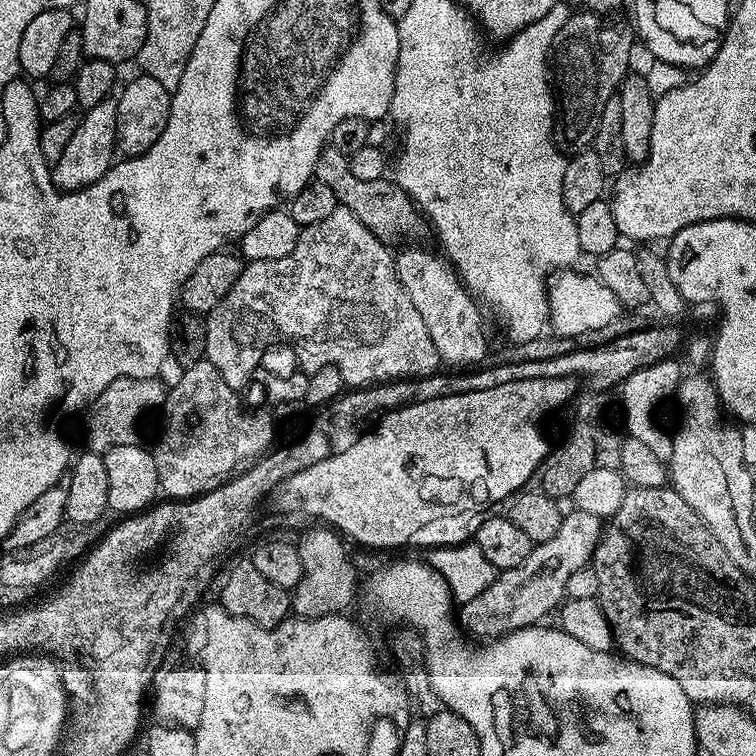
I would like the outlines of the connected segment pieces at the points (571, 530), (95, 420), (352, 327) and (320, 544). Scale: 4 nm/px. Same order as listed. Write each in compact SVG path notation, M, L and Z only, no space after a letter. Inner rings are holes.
M569 511L554 538L535 545L522 566L503 569L478 598L459 605L458 624L472 636L495 638L519 628L530 628L541 623L547 612L555 613L565 599L570 574L589 567L594 550L600 541L601 517L585 512Z
M118 378L106 386L102 394L86 409L88 421L84 424L84 440L87 451L106 453L114 446L130 446L137 443L136 427L147 412L152 412L164 403L166 389L158 378Z
M341 206L336 207L334 214L322 218L322 222L314 222L301 227L298 242L294 246L294 250L290 250L290 254L277 260L254 260L245 263L242 274L234 282L234 286L230 286L226 298L222 298L222 302L218 302L218 306L214 306L214 310L207 313L208 329L206 330L205 357L220 371L224 381L234 389L241 387L239 376L240 363L244 360L244 348L257 347L256 349L259 349L269 342L283 342L295 346L299 367L309 374L322 370L322 366L334 366L342 374L345 385L348 386L367 386L369 384L382 384L386 380L432 375L441 367L440 355L434 342L430 342L430 334L422 322L422 314L418 314L418 310L414 310L414 302L410 302L410 298L398 278L396 262L393 253L391 251L388 253L388 248L389 245L385 241L380 240L368 230L348 208Z
M316 527L320 528L302 533L296 544L298 558L302 558L302 570L300 581L290 596L290 608L301 620L347 613L356 596L356 568L348 557L349 545L331 527Z

